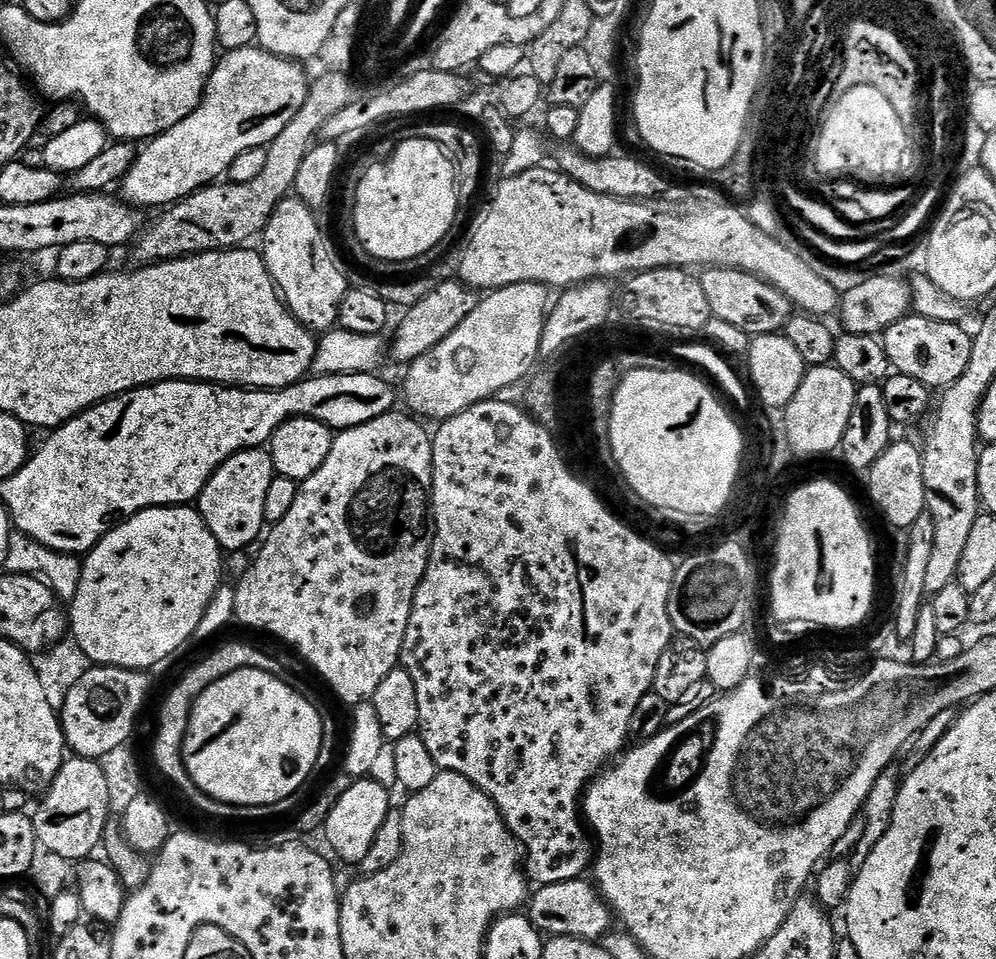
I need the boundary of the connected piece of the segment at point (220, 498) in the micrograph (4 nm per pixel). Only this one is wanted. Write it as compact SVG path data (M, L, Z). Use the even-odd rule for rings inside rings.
M263 447L248 448L230 457L200 492L200 517L225 553L240 552L261 539L266 528L266 494L270 491L270 482L275 475L276 467L271 451Z

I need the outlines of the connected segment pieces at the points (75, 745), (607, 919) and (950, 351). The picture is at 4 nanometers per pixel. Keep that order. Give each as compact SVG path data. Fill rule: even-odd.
M94 666L88 670L60 706L65 745L87 760L101 760L108 752L127 745L148 696L148 676L147 671L135 668Z
M588 878L539 885L527 901L526 915L535 928L549 937L577 936L593 942L600 942L614 924L614 913L607 900Z
M915 314L903 316L882 333L888 360L899 375L918 378L933 390L943 390L958 382L966 366L970 366L973 337L960 327L959 323L940 322Z

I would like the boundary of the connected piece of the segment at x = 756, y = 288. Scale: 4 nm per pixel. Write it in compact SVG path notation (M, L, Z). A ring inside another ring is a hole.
M704 268L699 279L702 290L706 290L713 317L730 322L750 337L779 333L794 315L792 301L787 300L774 285L766 283L759 276L751 276L748 272L739 272L733 268Z

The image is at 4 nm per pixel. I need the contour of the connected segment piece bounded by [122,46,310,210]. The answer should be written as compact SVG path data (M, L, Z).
M259 46L224 52L217 59L200 105L185 120L178 122L178 126L166 130L161 136L153 136L141 147L144 148L141 152L139 149L123 177L123 199L141 209L160 210L192 195L199 188L207 188L209 184L219 181L227 173L230 162L234 162L242 150L265 147L278 138L286 126L290 126L294 114L302 110L302 102L306 102L309 87L308 75L297 61L275 56Z

